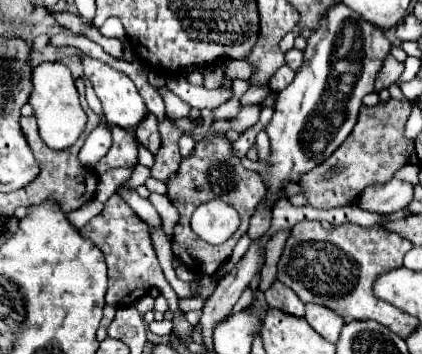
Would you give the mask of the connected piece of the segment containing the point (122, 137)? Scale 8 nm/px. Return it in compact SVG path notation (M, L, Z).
M115 126L111 128L111 132L113 132L113 146L107 152L107 156L103 156L99 160L99 164L95 166L95 170L99 174L105 170L111 170L111 168L135 168L139 162L135 136L123 128L115 128Z

